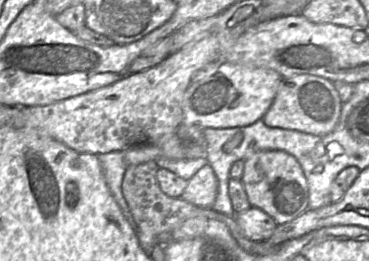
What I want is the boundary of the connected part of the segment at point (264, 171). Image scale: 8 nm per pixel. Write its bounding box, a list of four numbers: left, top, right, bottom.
[241,151,308,225]

